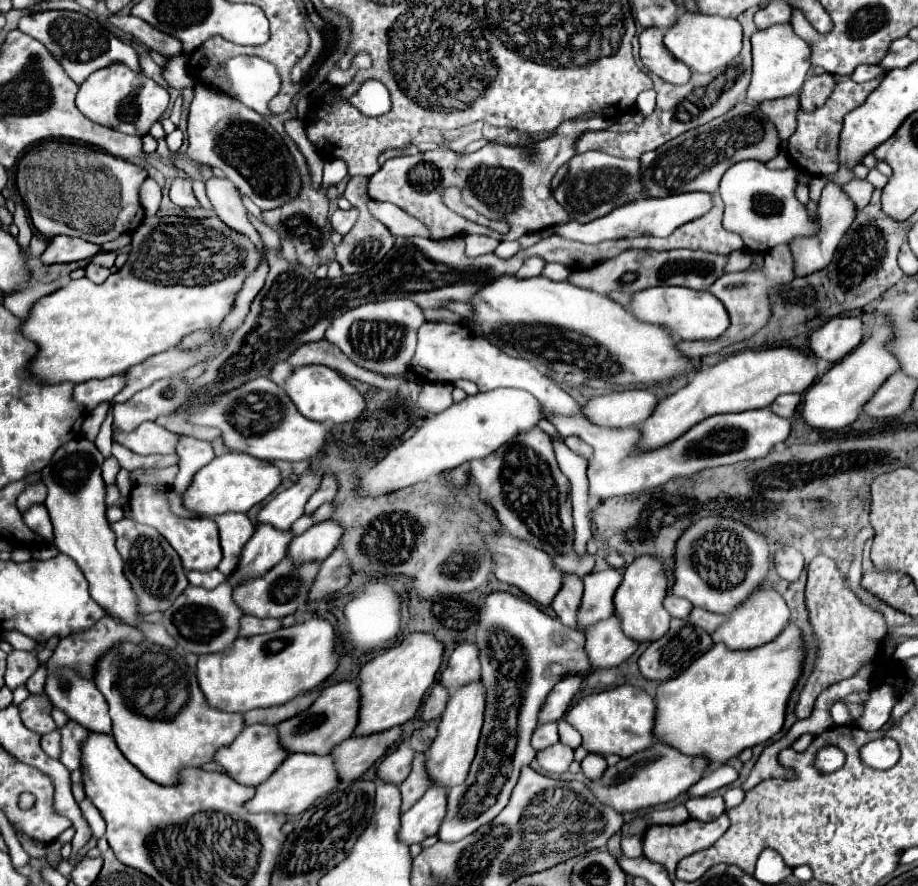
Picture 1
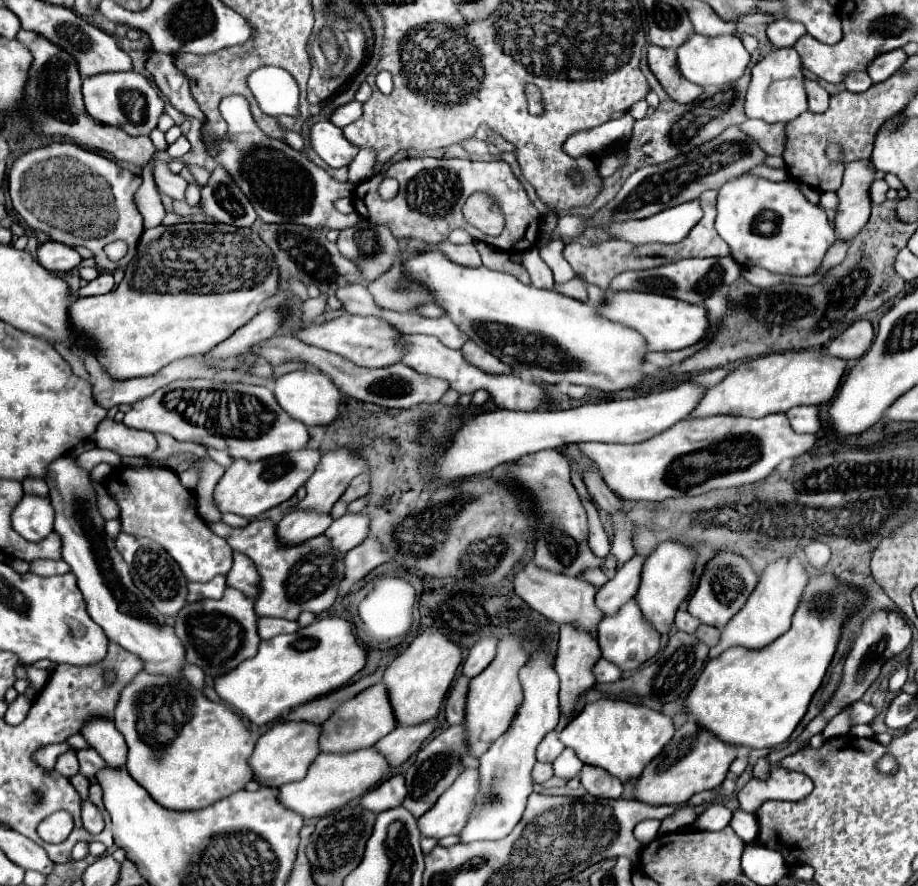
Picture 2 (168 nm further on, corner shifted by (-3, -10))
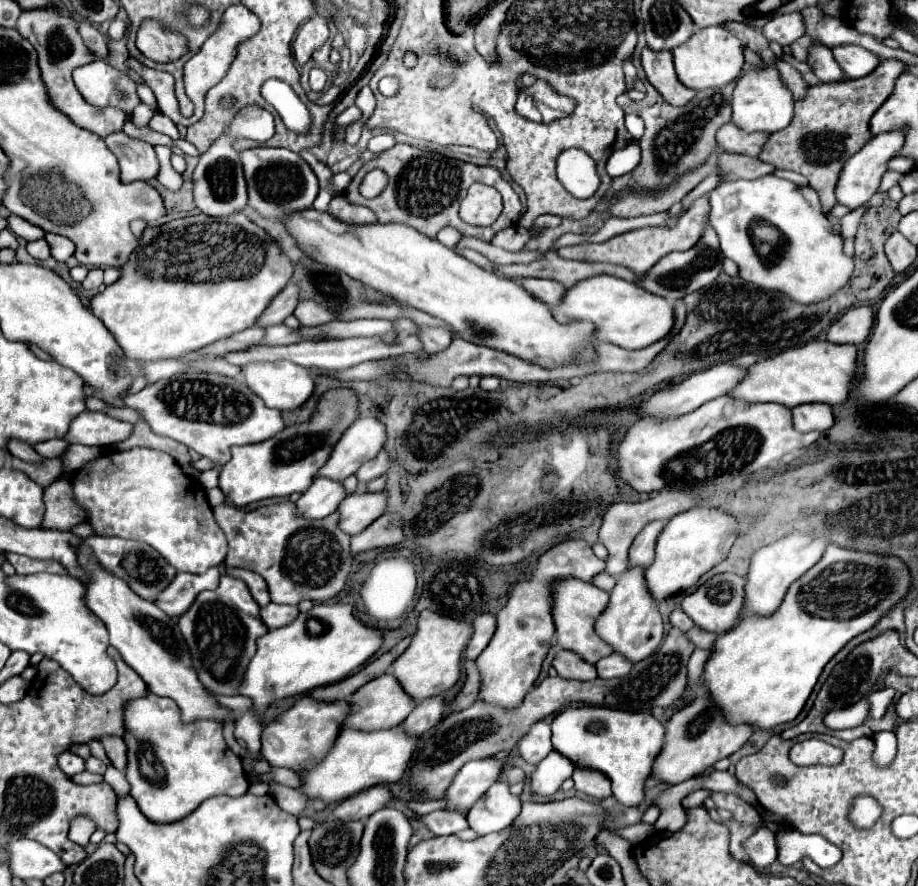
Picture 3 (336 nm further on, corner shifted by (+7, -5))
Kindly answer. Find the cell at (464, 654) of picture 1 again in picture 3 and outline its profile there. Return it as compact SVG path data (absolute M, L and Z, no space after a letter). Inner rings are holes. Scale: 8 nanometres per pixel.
M479 614L473 622L473 636L465 648L465 658L475 660L489 644L493 632L495 632L495 616L493 614Z

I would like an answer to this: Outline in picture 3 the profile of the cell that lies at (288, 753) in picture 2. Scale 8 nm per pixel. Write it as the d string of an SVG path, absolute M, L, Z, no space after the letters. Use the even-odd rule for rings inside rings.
M303 696L289 710L281 712L271 724L263 728L261 734L261 758L271 766L289 768L293 772L301 772L305 768L313 768L321 756L325 756L325 748L333 744L333 736L337 736L341 728L341 720L345 720L345 712L349 710L347 702L341 700L337 704L317 704Z

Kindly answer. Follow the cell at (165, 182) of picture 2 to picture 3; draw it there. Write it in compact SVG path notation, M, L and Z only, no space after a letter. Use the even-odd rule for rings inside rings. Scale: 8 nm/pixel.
M115 132L105 140L107 148L117 156L121 168L121 180L155 180L159 174L159 160L151 144L129 138L125 132Z

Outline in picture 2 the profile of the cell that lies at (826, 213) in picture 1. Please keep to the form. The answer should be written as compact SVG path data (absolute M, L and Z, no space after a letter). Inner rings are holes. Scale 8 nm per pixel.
M871 159L855 161L845 167L843 185L837 191L841 203L835 217L837 239L853 239L871 215L871 197L869 187L875 181L875 167Z

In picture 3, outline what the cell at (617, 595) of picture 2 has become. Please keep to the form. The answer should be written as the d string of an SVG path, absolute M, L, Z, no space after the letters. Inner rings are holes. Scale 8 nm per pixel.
M653 522L643 528L643 532L637 534L629 548L629 568L647 568L653 562L653 552L655 552L655 540L661 532L665 522Z

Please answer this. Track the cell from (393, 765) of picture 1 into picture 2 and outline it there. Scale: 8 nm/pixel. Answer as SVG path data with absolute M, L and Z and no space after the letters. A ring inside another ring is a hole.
M393 775L391 779L383 781L375 789L367 791L361 797L359 805L363 805L363 809L367 809L367 811L381 813L381 811L399 807L403 803L403 799L405 799L405 793L407 793L407 789L405 789L403 775Z

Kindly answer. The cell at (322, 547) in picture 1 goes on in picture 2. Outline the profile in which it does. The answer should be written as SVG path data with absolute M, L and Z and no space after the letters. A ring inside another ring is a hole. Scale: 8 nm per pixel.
M347 513L335 519L331 527L325 531L325 535L339 551L347 553L367 537L367 529L369 529L367 513Z

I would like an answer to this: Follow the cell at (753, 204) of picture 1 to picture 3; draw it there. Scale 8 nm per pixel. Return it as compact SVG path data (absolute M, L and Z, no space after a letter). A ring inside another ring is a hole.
M773 174L755 180L727 180L709 194L709 220L719 236L723 256L739 266L739 276L743 280L765 290L785 292L801 304L813 304L825 300L825 296L831 296L837 288L847 284L853 272L853 258L843 254L843 240L831 230L817 194L811 194L809 198L803 192L813 192L813 188L795 186ZM753 220L765 220L783 234L783 256L773 262L765 262L759 256L749 234L749 224Z

